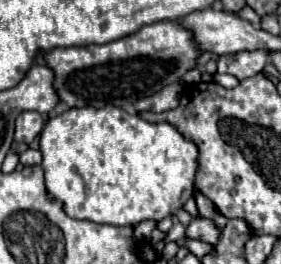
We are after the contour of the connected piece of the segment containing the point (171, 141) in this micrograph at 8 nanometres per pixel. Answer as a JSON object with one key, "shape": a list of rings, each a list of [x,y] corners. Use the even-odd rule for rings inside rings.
{"shape":[[[114,105],[102,109],[72,107],[50,117],[40,133],[40,153],[44,157],[42,169],[48,193],[64,203],[64,211],[72,219],[88,219],[108,225],[138,225],[146,219],[164,219],[192,197],[194,171],[198,169],[198,147],[188,139],[182,139],[174,127],[168,123],[148,123],[140,115],[130,115]]]}

